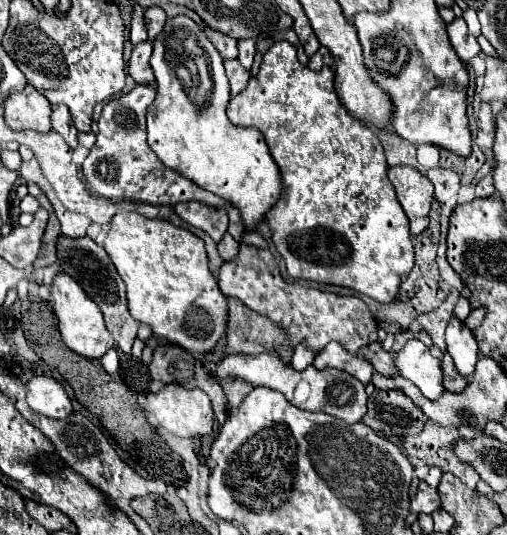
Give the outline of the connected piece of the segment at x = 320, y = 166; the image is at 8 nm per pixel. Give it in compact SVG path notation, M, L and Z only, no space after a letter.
M287 40L275 42L265 52L263 62L261 62L261 68L259 68L259 74L257 74L254 80L256 82L249 82L239 96L231 98L231 102L227 106L227 116L237 126L251 126L251 128L261 130L263 136L265 136L265 142L269 146L269 152L271 152L275 164L279 166L281 180L283 180L283 190L281 190L281 196L275 202L275 206L265 214L265 224L271 230L271 238L273 238L273 244L275 244L277 252L285 260L285 266L287 266L289 276L291 278L319 282L319 284L337 284L337 286L345 286L345 288L357 290L357 292L361 292L361 294L365 294L369 298L377 298L379 302L393 302L397 298L397 294L399 294L399 286L401 286L403 278L413 268L413 256L415 256L415 252L413 252L411 236L409 236L409 218L401 210L401 204L397 202L393 184L387 178L387 162L385 162L383 146L381 146L377 134L369 126L361 124L359 120L355 120L347 112L347 108L339 100L339 96L335 92L335 86L333 86L333 70L329 66L323 66L319 72L313 72L311 68L301 66L299 60L297 60L297 50Z

